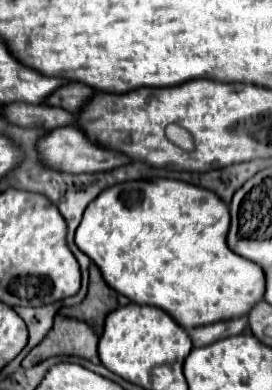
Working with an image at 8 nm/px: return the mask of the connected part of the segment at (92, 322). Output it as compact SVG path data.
M92 263L90 265L90 285L88 285L88 295L86 299L76 305L76 307L62 307L60 315L70 317L70 319L78 319L88 323L98 335L102 335L102 327L104 327L104 319L110 311L114 311L118 307L116 301L116 293L112 293L112 289L104 283L98 267Z

